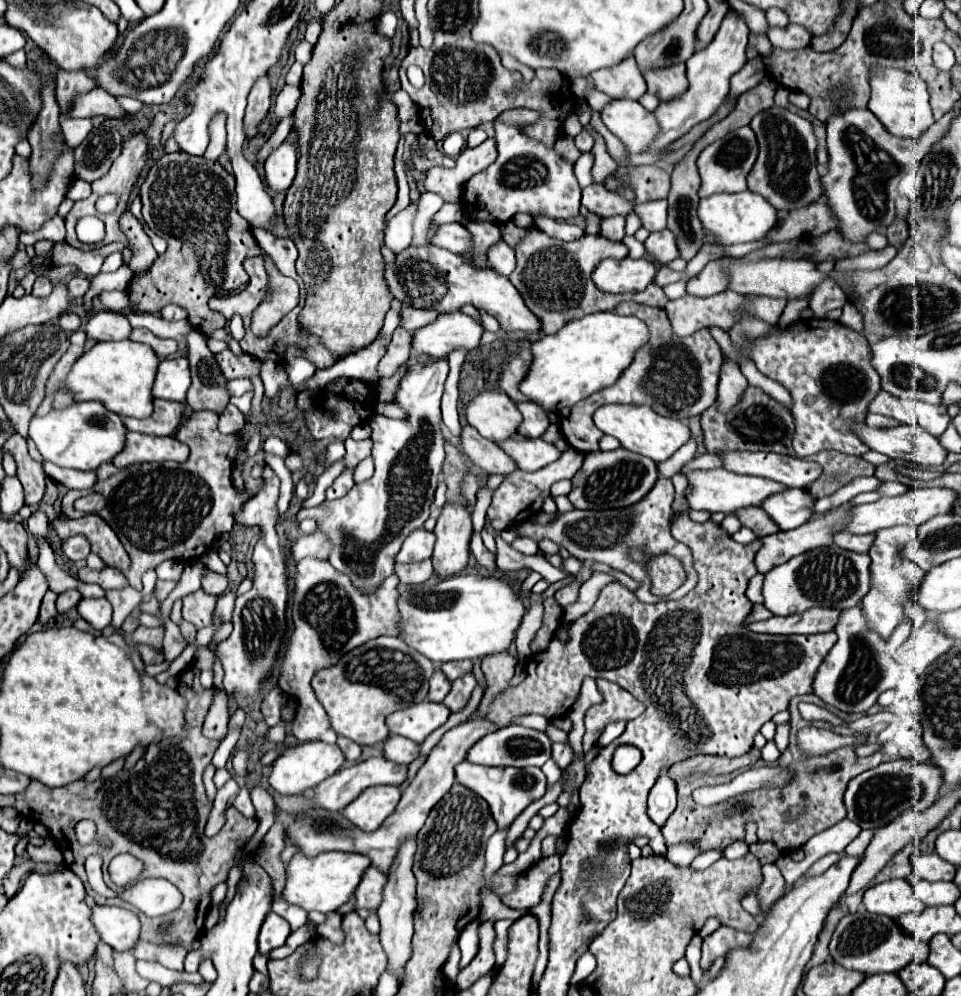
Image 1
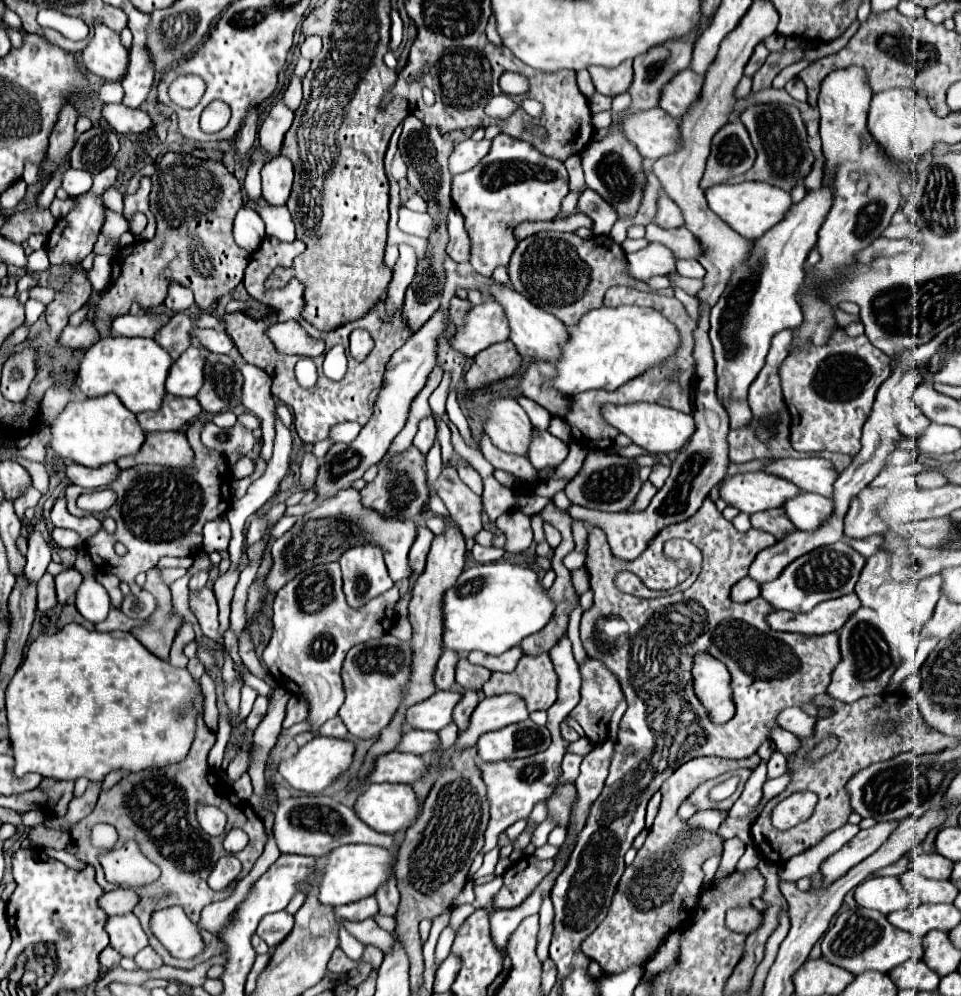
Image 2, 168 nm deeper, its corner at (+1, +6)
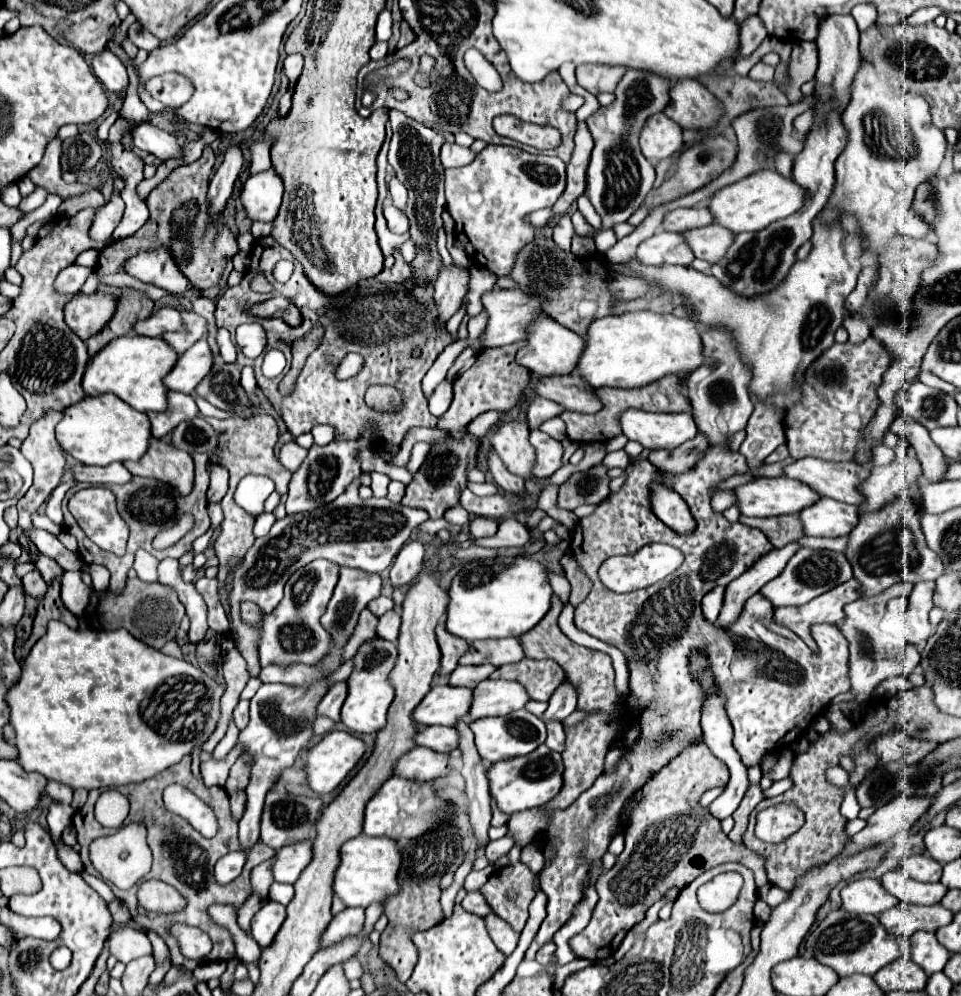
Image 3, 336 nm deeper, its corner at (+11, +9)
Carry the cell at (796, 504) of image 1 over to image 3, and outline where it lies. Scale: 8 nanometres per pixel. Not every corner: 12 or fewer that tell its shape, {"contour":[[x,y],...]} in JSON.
{"contour":[[831,499],[801,509],[803,533],[849,535],[855,505]]}

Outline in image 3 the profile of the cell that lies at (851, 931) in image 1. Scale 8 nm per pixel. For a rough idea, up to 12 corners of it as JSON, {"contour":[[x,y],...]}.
{"contour":[[843,907],[807,935],[839,977],[873,975],[901,955],[875,915]]}

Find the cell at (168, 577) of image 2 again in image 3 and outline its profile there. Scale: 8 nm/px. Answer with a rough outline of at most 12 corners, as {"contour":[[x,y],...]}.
{"contour":[[139,551],[133,569],[143,581],[157,581],[157,565],[151,553]]}

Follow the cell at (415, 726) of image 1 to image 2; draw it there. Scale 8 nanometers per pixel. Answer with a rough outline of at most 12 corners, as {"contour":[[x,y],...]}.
{"contour":[[437,690],[407,710],[417,730],[441,730],[453,722],[457,690]]}

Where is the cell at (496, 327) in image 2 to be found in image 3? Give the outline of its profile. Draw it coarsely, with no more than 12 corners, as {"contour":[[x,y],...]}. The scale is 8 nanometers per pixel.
{"contour":[[519,289],[481,297],[487,325],[481,347],[525,339],[539,301]]}

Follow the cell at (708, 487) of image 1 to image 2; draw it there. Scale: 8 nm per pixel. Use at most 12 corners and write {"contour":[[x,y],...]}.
{"contour":[[767,472],[727,476],[721,498],[741,512],[781,508],[801,490]]}

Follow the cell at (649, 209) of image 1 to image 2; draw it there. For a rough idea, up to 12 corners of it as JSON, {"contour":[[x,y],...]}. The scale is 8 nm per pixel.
{"contour":[[665,194],[659,198],[655,224],[679,228],[681,210]]}

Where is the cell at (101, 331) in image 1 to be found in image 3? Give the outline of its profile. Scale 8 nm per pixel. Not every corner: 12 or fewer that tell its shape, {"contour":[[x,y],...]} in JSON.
{"contour":[[163,307],[147,319],[137,321],[137,335],[159,337],[183,329],[181,315]]}

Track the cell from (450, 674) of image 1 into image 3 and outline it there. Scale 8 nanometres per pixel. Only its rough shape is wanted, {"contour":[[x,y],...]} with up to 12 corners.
{"contour":[[457,665],[449,685],[473,689],[493,665]]}

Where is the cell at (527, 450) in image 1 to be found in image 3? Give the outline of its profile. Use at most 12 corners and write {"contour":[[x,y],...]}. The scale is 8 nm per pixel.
{"contour":[[531,431],[537,453],[533,475],[551,477],[561,467],[561,443]]}

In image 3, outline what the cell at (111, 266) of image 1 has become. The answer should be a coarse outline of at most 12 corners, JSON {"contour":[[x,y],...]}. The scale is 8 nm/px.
{"contour":[[71,265],[59,273],[61,293],[79,293],[91,267]]}

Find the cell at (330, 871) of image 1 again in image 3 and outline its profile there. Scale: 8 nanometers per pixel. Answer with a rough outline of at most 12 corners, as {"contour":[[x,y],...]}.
{"contour":[[361,833],[341,847],[333,895],[367,907],[397,891],[393,839]]}

